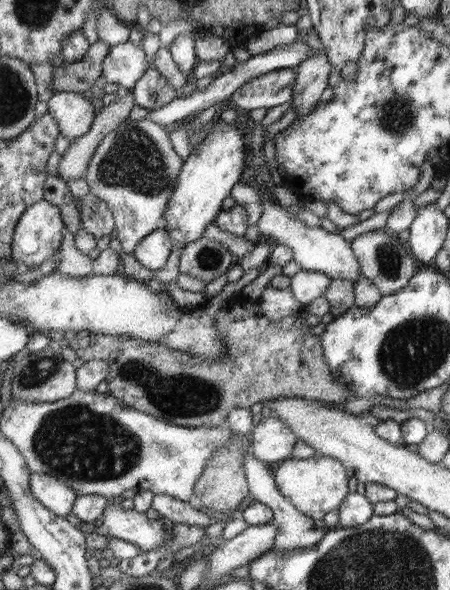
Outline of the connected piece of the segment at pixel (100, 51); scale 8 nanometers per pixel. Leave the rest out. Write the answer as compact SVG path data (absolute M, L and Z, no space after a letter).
M97 41L90 45L90 51L83 61L54 67L53 90L88 94L103 75L103 61L109 55L109 49L105 42Z

